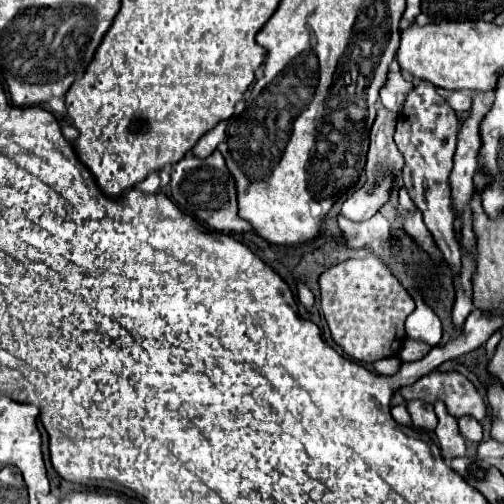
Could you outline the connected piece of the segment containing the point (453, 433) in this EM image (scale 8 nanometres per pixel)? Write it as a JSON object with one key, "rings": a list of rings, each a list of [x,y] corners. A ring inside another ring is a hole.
{"rings":[[[436,401],[434,403],[434,411],[438,415],[438,427],[434,429],[440,449],[444,455],[448,457],[462,457],[464,455],[464,437],[458,431],[458,419],[448,415],[444,403]]]}

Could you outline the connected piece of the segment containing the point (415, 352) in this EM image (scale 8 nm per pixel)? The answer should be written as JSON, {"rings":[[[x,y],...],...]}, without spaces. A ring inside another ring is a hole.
{"rings":[[[406,339],[402,349],[400,349],[400,357],[402,361],[418,361],[422,359],[432,347],[428,343],[422,343],[422,341],[414,341],[414,339]]]}

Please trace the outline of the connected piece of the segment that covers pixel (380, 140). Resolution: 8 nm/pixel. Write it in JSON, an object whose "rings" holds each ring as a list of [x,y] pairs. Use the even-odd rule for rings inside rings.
{"rings":[[[386,107],[378,109],[378,117],[370,129],[370,149],[368,149],[368,159],[366,159],[366,167],[364,167],[366,183],[342,203],[342,215],[352,219],[352,221],[370,219],[372,215],[376,215],[382,209],[382,205],[390,197],[390,191],[392,191],[396,177],[400,175],[400,171],[404,167],[404,157],[400,155],[400,151],[392,139],[394,129],[396,129],[396,119],[398,119],[398,113],[392,115],[392,111],[388,111]]]}

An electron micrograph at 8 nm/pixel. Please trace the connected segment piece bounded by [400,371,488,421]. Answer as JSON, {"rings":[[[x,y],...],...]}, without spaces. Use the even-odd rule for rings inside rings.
{"rings":[[[432,371],[424,377],[420,377],[416,383],[402,387],[400,395],[410,399],[422,399],[428,403],[434,403],[436,399],[442,399],[448,407],[448,411],[456,417],[470,415],[478,421],[482,421],[488,413],[488,407],[480,393],[476,391],[474,383],[466,379],[462,373],[438,373]]]}

